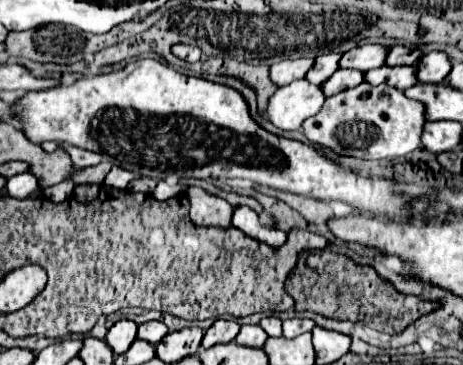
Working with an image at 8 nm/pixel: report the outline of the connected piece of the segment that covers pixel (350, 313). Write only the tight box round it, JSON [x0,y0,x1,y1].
[285,251,439,333]

